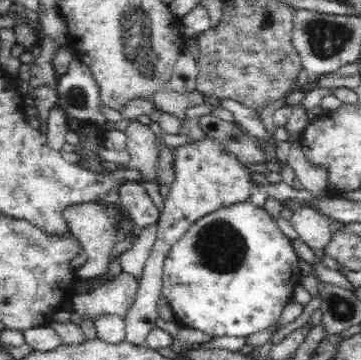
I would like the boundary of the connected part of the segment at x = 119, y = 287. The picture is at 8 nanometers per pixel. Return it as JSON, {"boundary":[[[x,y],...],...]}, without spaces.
{"boundary":[[[117,274],[111,282],[101,288],[95,288],[87,294],[75,294],[71,298],[71,314],[79,314],[81,318],[89,318],[95,322],[97,316],[111,314],[125,320],[129,308],[137,300],[139,284],[131,274]]]}

